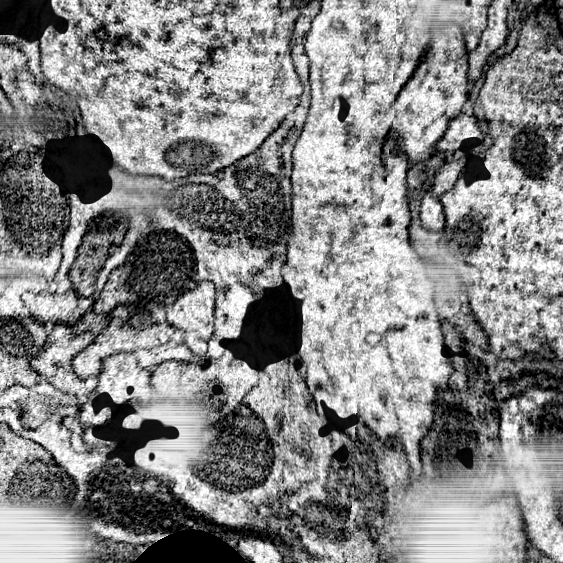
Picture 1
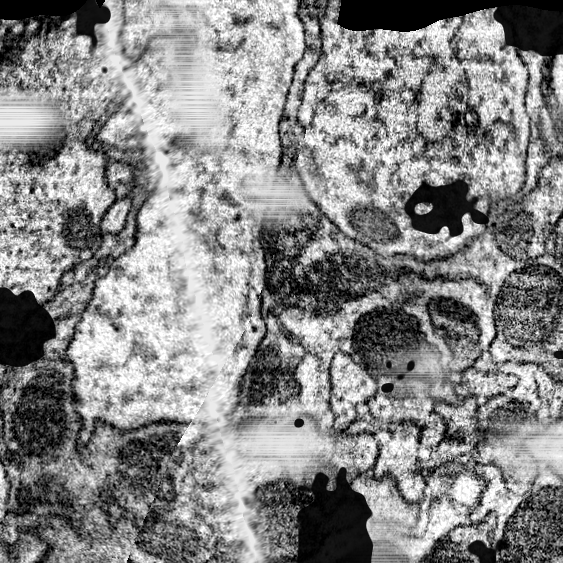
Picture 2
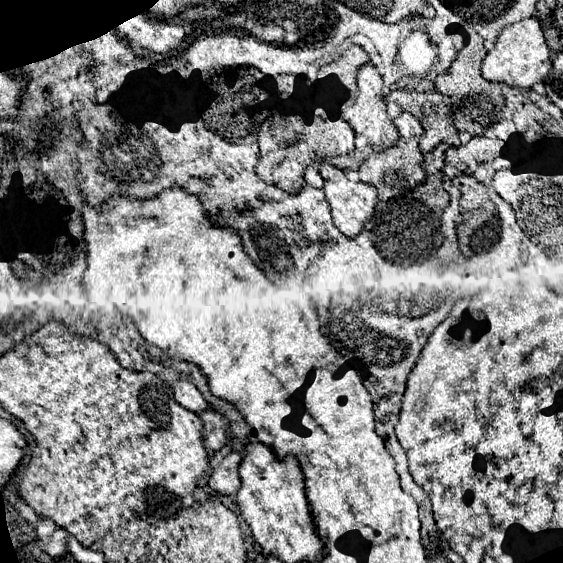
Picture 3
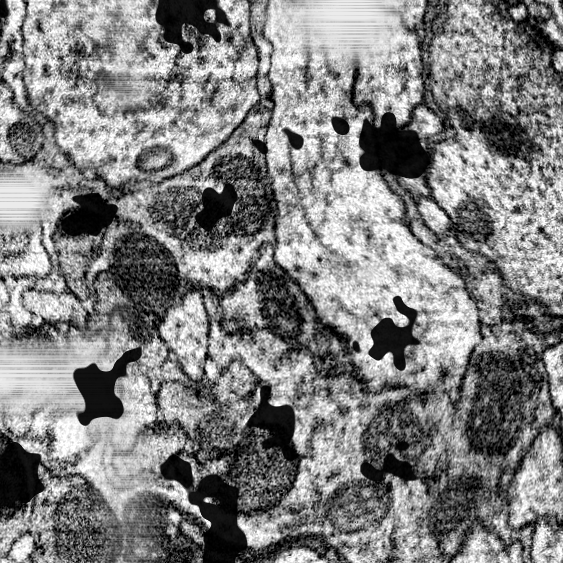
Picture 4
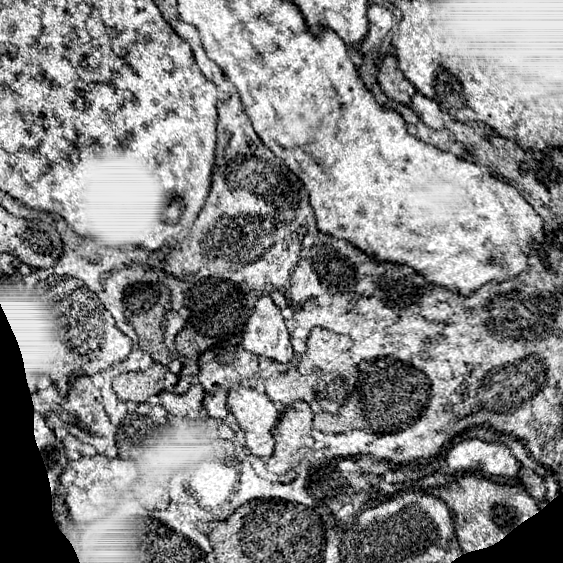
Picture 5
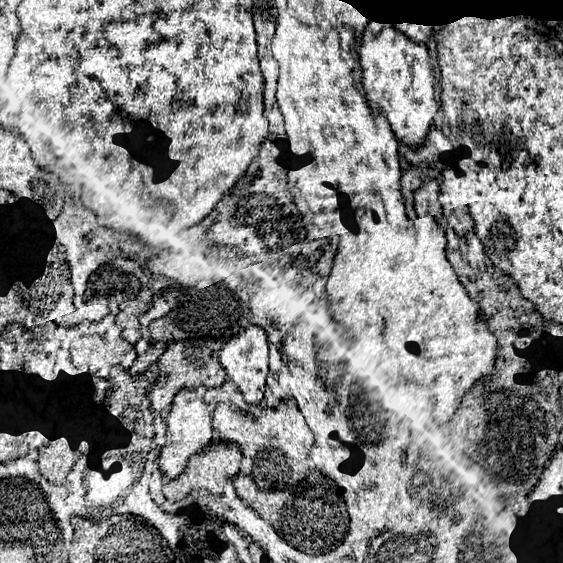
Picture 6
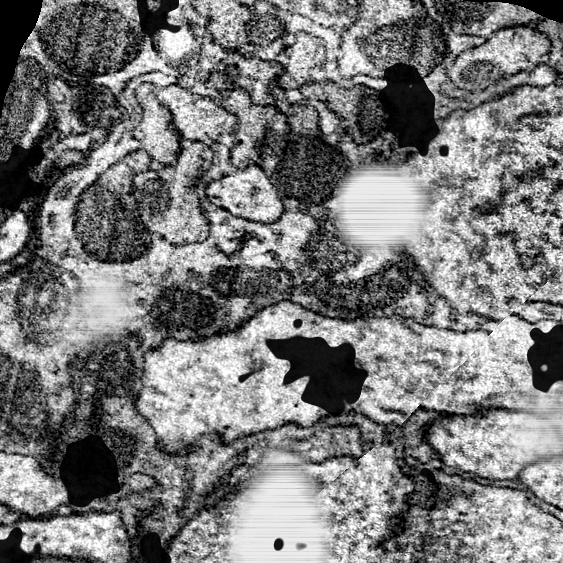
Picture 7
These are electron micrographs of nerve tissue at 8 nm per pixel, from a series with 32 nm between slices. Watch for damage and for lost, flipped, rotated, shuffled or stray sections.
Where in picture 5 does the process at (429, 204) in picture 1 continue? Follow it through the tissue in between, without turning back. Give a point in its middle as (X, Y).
(430, 112)

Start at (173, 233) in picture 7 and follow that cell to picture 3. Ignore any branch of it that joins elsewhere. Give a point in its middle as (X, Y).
(292, 138)

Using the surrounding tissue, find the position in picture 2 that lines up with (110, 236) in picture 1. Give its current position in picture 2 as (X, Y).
(446, 323)

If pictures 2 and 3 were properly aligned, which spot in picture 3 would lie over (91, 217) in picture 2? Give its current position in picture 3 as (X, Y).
(170, 411)

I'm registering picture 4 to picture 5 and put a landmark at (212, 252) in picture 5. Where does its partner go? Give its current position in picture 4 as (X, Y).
(165, 212)

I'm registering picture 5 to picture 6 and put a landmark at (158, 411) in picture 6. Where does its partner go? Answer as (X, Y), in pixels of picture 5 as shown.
(220, 414)

